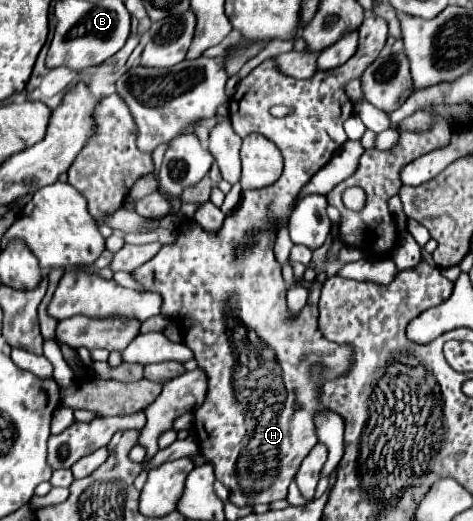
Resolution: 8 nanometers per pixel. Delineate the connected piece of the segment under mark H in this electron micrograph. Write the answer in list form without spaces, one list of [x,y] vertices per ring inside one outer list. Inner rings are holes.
[[[371,16],[365,18],[359,26],[359,46],[357,52],[341,66],[331,70],[317,70],[307,80],[295,80],[283,74],[273,58],[261,62],[249,76],[241,78],[237,92],[229,100],[229,116],[233,128],[239,136],[249,132],[259,132],[267,136],[283,154],[285,172],[281,178],[259,190],[245,190],[241,194],[239,206],[227,214],[223,226],[217,232],[205,232],[197,222],[187,230],[179,232],[173,244],[161,246],[159,254],[131,272],[131,278],[149,292],[157,292],[163,298],[161,316],[171,320],[181,320],[185,330],[183,342],[195,352],[197,364],[209,376],[209,392],[201,408],[195,410],[195,430],[201,444],[201,454],[215,464],[217,480],[229,488],[229,502],[233,504],[271,504],[287,496],[291,478],[295,476],[299,464],[317,444],[315,430],[311,426],[311,414],[319,408],[315,400],[315,386],[309,380],[309,366],[313,362],[327,364],[325,378],[333,380],[353,366],[353,348],[349,344],[327,342],[317,332],[317,308],[305,306],[295,320],[289,320],[285,310],[287,284],[281,278],[281,266],[273,256],[273,244],[277,238],[279,224],[289,222],[289,216],[295,208],[297,196],[311,176],[325,166],[333,152],[347,142],[343,132],[343,122],[353,114],[353,102],[345,94],[345,84],[361,74],[377,60],[381,48],[387,40],[387,22],[383,18]],[[275,104],[291,106],[293,112],[285,118],[273,118],[269,108]],[[275,358],[283,374],[275,374]],[[243,424],[243,440],[237,444],[237,426]]]

